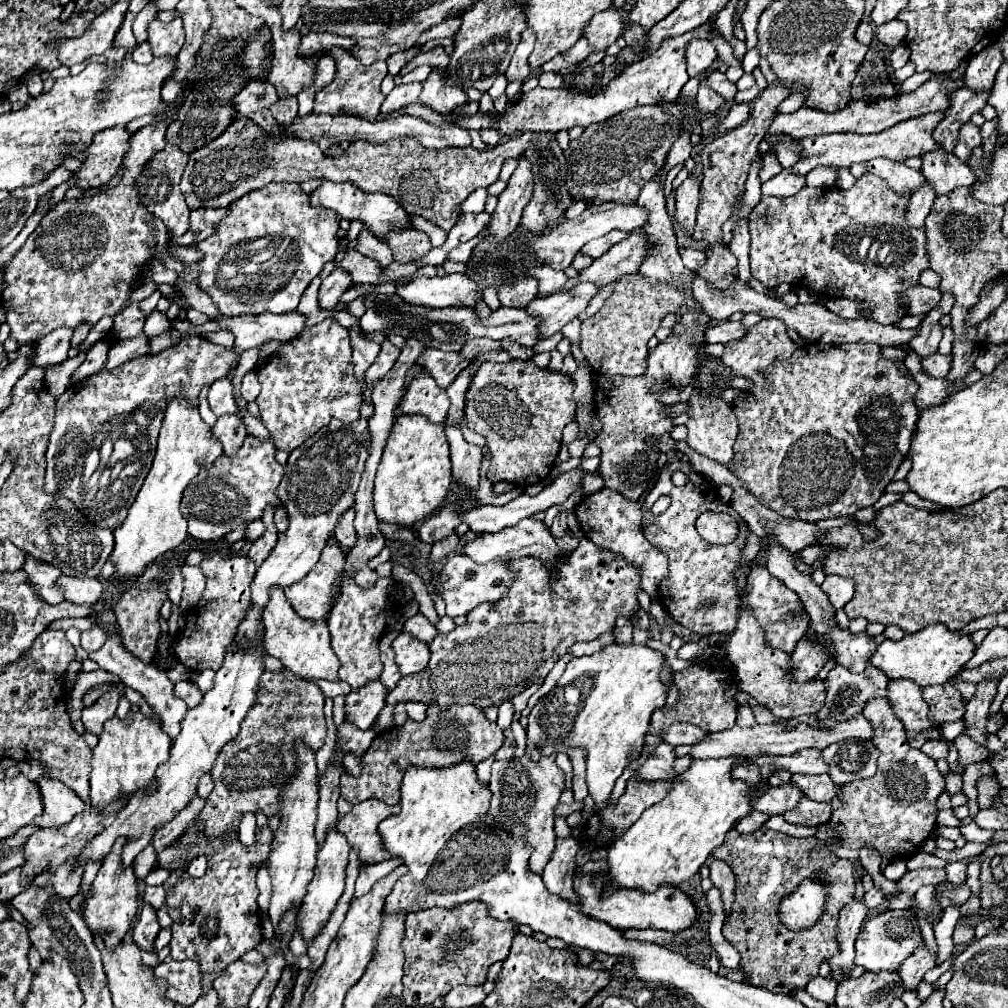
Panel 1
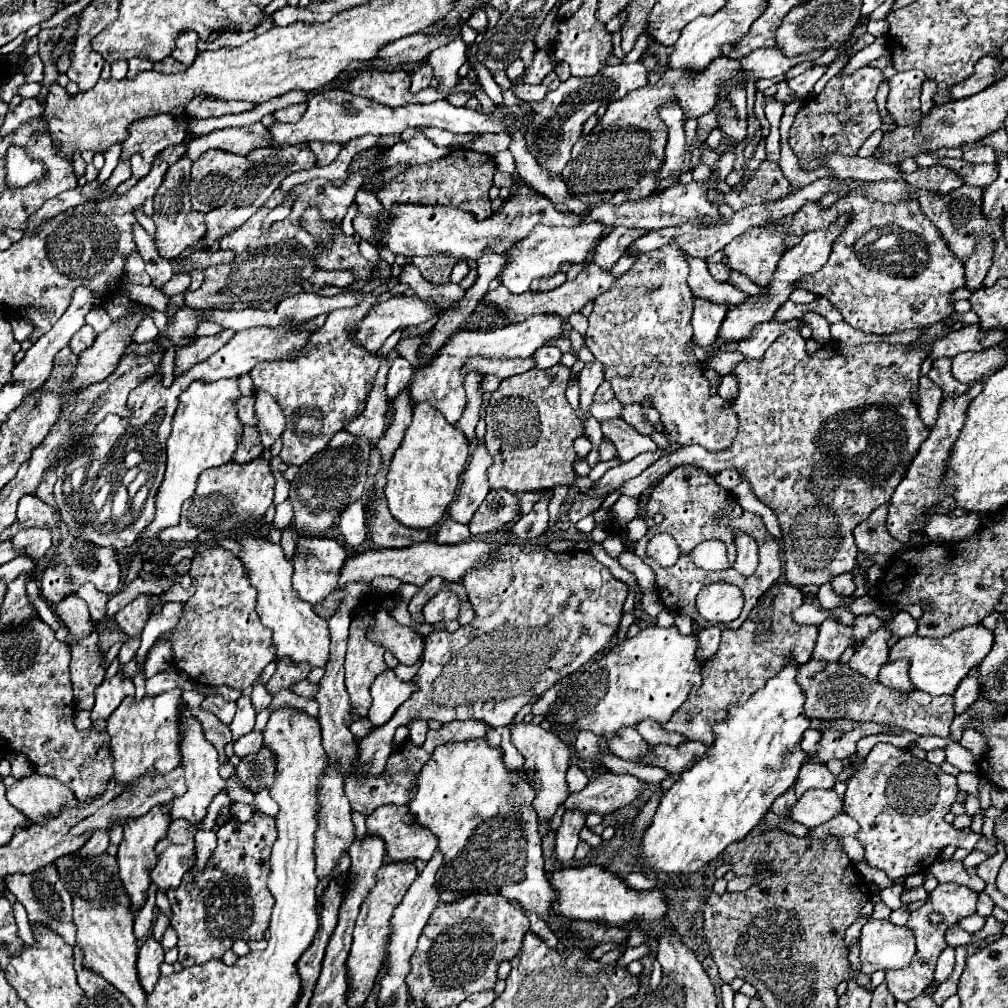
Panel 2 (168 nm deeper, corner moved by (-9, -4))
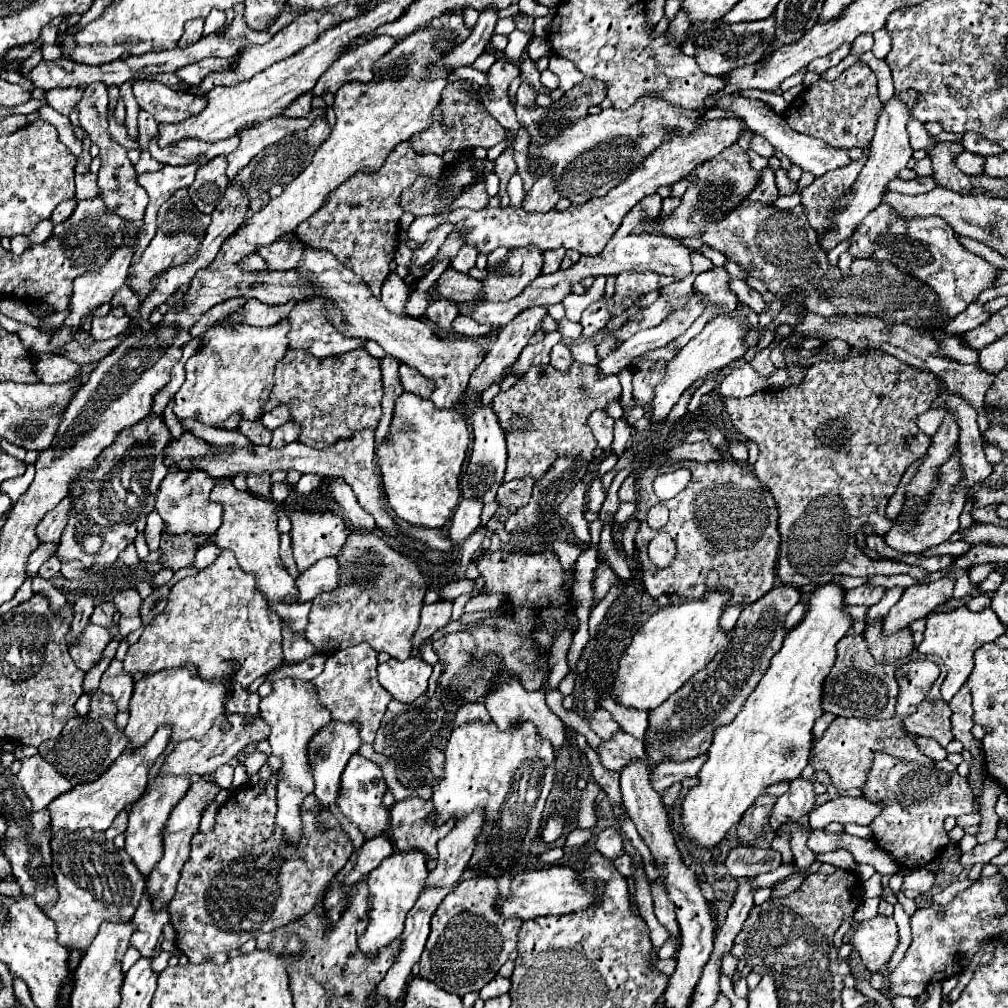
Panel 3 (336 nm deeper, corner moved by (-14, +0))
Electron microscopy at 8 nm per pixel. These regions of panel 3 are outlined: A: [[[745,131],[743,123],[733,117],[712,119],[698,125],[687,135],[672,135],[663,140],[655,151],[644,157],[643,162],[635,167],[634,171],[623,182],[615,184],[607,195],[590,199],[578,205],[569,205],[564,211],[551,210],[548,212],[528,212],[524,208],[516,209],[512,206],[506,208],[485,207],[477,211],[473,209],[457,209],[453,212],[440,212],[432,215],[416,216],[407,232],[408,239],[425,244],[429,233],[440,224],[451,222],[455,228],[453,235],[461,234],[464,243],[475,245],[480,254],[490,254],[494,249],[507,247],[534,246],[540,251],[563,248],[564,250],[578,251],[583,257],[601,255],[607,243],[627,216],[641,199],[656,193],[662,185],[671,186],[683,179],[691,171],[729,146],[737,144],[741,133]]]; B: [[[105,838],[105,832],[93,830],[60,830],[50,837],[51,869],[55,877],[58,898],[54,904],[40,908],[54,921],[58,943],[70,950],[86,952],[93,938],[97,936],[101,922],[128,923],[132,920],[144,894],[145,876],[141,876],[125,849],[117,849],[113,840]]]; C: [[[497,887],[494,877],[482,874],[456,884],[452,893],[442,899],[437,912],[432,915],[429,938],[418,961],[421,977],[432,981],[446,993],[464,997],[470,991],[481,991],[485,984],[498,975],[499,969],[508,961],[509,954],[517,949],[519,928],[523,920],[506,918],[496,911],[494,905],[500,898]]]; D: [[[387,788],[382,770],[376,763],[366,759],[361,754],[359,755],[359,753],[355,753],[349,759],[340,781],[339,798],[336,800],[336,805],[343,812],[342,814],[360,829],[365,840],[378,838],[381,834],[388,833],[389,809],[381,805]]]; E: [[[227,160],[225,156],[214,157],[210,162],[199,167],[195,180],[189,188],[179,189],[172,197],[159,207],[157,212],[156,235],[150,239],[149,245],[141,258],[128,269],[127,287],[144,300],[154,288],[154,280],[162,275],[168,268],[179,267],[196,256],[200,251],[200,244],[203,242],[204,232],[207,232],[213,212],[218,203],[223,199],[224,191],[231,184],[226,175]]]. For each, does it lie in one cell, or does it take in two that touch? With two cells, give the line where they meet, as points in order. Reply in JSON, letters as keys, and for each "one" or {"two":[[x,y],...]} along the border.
{"A":"one","B":"one","C":"one","D":"one","E":{"two":[[188,188],[187,193],[191,202],[201,212],[209,214]]}}

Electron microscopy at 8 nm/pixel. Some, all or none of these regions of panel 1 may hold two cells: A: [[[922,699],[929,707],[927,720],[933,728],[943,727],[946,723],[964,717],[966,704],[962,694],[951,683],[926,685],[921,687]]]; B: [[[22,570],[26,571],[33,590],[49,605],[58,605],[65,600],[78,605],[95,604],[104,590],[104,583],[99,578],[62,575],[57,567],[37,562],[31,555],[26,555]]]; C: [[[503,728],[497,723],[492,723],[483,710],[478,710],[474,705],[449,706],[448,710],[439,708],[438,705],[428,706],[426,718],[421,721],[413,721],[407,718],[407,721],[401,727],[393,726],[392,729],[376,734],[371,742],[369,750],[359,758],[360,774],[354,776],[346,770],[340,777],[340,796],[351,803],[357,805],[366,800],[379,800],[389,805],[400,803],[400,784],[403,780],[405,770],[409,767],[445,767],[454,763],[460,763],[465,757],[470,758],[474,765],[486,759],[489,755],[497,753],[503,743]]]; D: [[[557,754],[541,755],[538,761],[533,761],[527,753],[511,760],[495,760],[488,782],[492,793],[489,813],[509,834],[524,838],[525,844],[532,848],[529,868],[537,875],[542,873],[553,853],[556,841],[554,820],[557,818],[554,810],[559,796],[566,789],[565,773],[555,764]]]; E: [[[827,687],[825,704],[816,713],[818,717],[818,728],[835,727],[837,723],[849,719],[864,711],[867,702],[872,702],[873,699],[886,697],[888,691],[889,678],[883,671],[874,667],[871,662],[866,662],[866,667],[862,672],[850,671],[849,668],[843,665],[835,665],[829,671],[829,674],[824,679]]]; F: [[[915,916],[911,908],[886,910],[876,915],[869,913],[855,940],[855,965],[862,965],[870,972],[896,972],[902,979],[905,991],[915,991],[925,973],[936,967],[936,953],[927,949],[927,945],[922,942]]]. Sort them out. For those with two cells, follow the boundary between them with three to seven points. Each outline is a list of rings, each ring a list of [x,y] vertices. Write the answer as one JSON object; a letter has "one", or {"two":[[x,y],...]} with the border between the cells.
{"A":"one","B":{"two":[[62,575],[58,580],[58,585],[65,599]]},"C":"one","D":"one","E":"one","F":{"two":[[921,941],[908,956],[896,971]]}}

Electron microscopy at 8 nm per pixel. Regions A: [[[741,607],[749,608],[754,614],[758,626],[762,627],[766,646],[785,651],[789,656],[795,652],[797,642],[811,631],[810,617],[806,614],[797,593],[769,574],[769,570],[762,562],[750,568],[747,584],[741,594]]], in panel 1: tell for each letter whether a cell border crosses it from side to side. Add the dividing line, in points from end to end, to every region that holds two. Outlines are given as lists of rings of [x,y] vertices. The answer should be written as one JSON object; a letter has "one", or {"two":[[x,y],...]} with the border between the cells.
{"A":"one"}

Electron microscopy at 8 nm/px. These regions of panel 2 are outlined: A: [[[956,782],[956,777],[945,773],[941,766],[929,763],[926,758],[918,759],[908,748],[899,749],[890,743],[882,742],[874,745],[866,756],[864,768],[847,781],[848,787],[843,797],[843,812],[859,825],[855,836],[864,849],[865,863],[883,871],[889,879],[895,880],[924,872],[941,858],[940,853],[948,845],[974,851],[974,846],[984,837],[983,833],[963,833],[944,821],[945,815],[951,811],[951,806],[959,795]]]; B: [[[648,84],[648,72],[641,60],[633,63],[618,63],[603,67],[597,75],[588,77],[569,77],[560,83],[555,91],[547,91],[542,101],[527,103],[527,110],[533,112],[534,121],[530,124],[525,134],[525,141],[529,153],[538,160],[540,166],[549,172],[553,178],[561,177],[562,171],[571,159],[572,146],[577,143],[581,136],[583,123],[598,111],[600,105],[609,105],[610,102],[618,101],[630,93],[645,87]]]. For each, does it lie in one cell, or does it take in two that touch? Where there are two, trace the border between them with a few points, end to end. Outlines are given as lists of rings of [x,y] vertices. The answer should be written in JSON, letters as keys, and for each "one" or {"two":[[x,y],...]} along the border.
{"A":"one","B":"one"}

